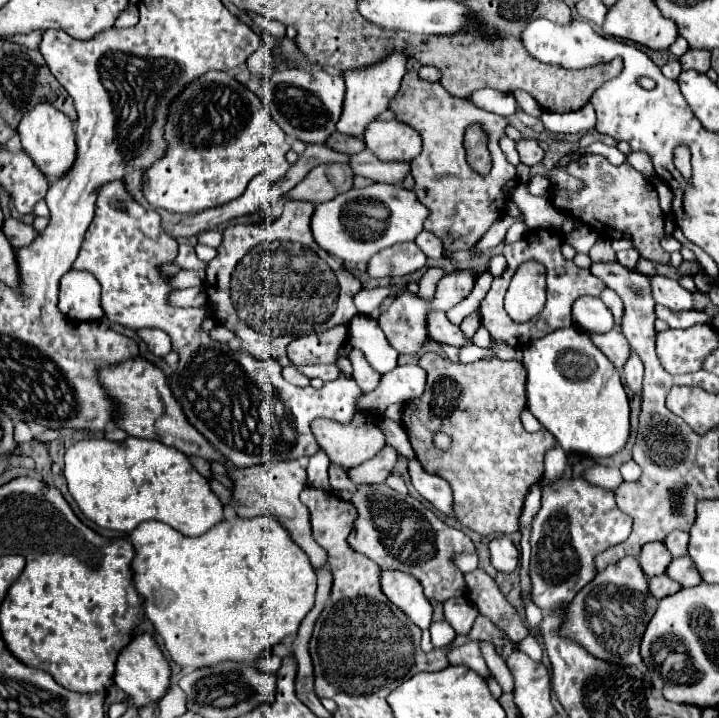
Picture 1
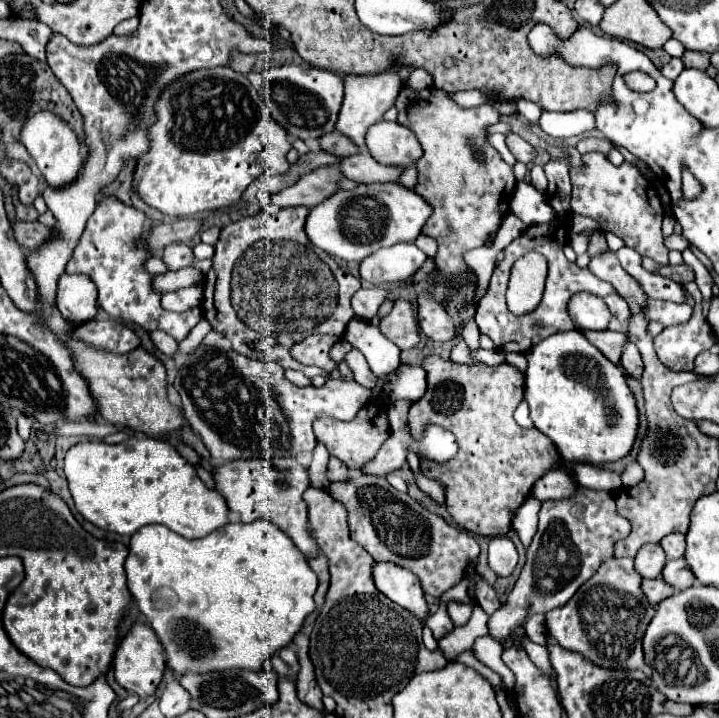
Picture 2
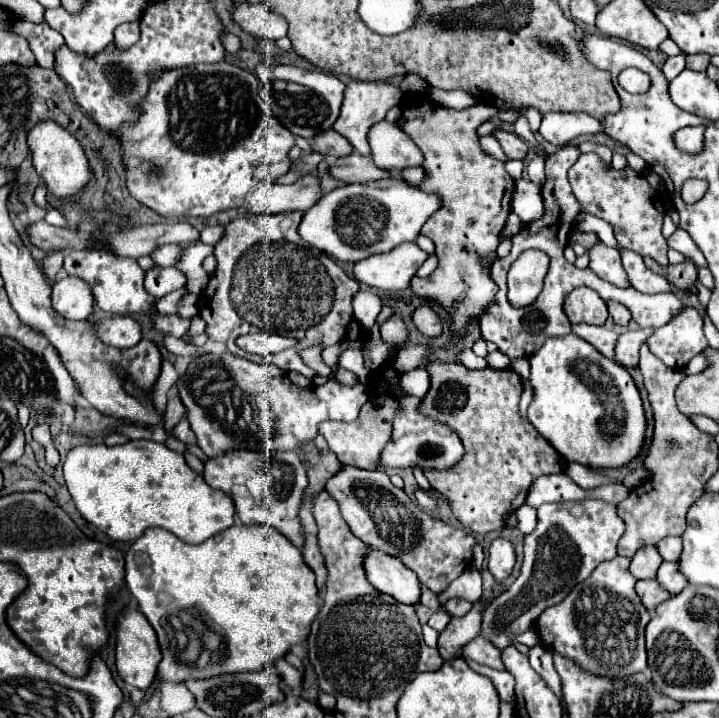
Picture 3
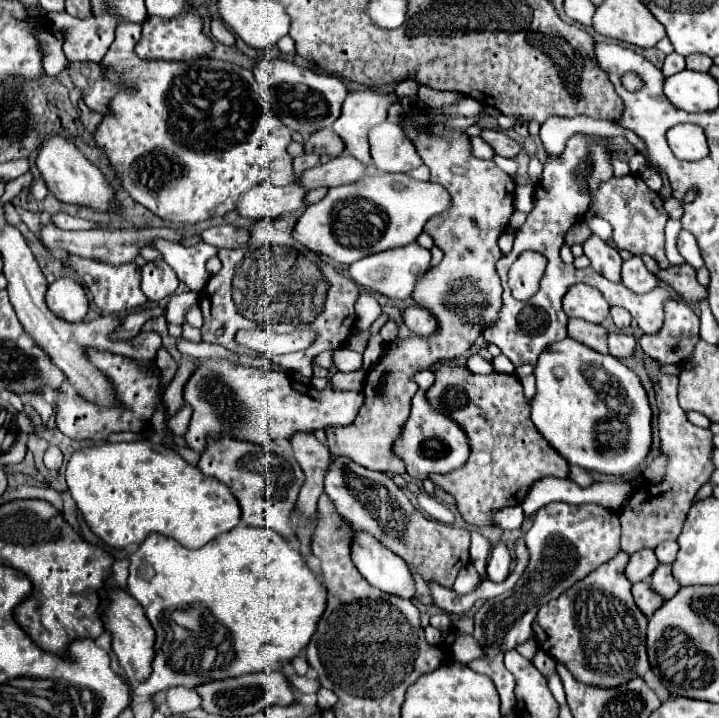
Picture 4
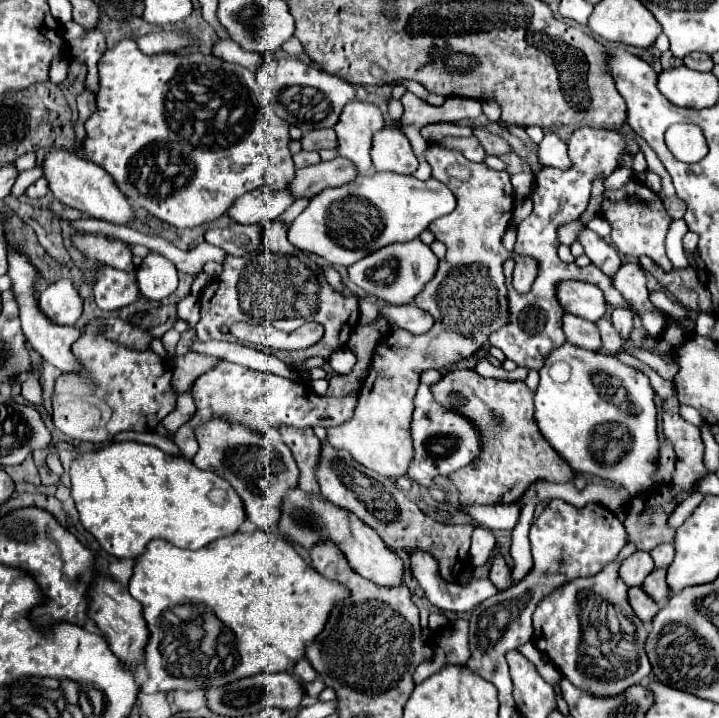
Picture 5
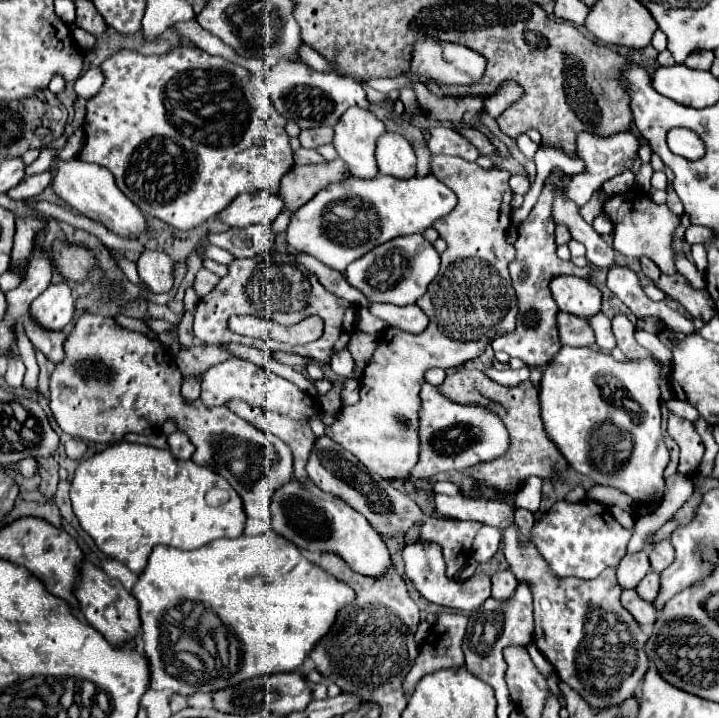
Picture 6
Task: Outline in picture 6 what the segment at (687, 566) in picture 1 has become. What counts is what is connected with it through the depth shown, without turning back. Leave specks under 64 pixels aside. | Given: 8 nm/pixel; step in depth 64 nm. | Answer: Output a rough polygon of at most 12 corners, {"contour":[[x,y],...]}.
{"contour":[[648,572],[636,586],[642,600],[652,602],[660,588],[658,574]]}

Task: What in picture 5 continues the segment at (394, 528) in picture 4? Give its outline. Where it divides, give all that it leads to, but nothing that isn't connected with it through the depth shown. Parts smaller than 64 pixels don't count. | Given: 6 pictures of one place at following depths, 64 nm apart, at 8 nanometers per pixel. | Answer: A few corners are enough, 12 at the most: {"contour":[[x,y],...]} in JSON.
{"contour":[[322,442],[322,496],[386,546],[420,546],[456,580],[474,524],[426,516],[390,478]]}

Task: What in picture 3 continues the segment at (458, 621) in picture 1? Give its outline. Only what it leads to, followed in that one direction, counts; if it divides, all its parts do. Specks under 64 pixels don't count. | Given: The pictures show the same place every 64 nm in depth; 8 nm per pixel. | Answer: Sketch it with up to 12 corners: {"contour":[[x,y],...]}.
{"contour":[[456,598],[446,600],[444,610],[450,616],[464,616],[472,604]]}

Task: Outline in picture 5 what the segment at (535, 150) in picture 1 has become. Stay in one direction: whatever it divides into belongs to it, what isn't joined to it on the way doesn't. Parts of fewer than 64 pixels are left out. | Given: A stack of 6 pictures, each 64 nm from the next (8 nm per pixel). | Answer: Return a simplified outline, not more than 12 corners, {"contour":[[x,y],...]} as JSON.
{"contour":[[476,128],[474,136],[486,154],[502,156],[510,152],[502,138],[484,128]]}

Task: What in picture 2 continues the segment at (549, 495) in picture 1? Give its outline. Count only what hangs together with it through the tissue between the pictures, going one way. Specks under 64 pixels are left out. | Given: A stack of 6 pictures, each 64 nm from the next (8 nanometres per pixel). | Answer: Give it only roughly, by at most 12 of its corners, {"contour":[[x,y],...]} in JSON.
{"contour":[[614,496],[540,508],[524,578],[488,618],[504,642],[566,604],[630,534]]}

